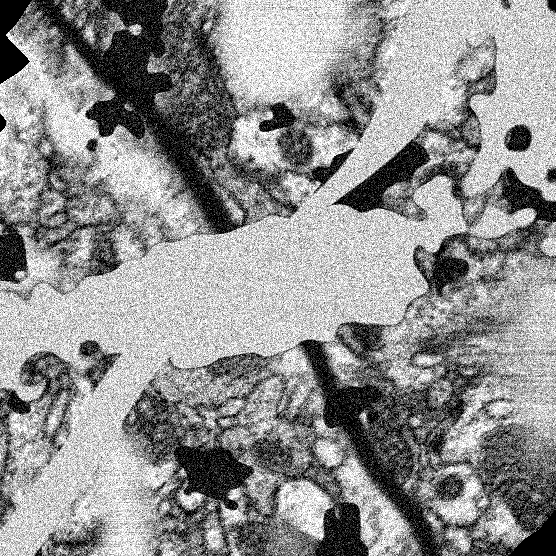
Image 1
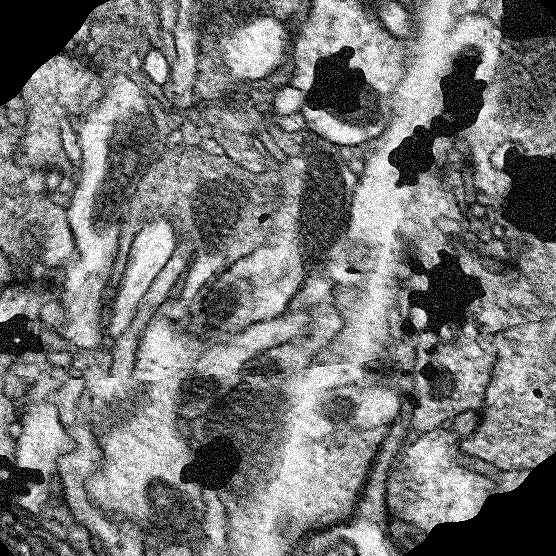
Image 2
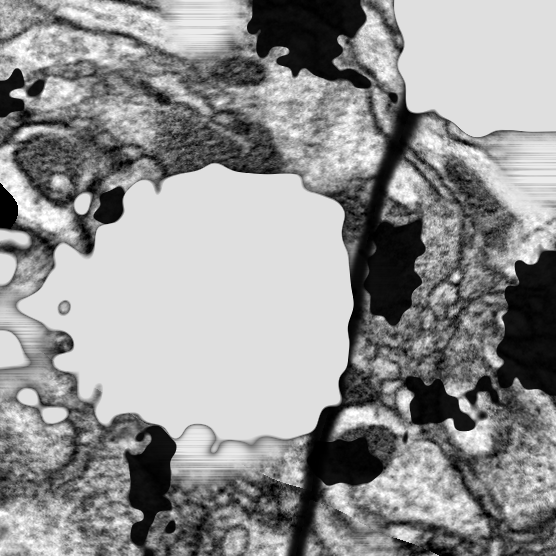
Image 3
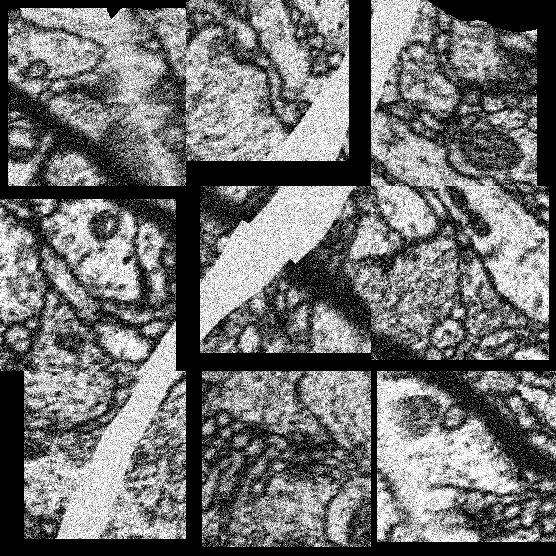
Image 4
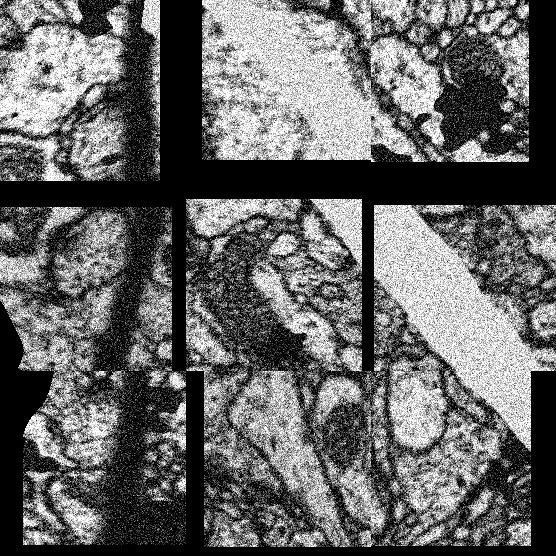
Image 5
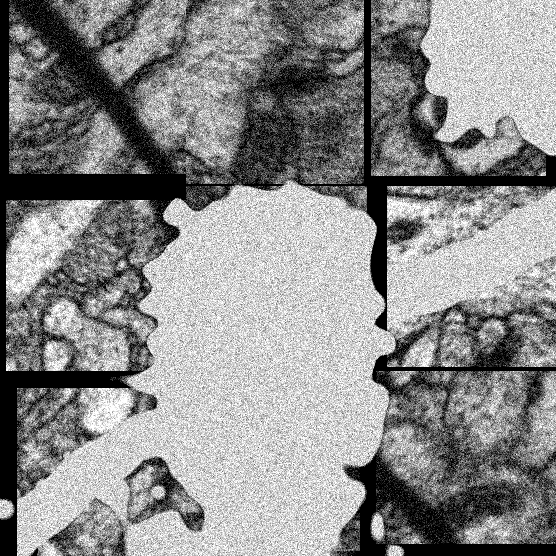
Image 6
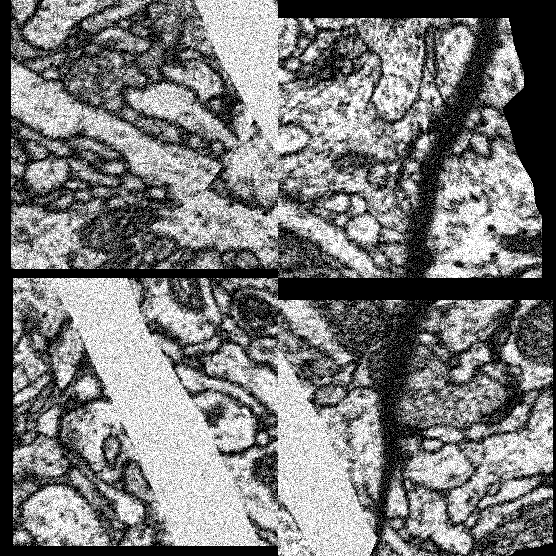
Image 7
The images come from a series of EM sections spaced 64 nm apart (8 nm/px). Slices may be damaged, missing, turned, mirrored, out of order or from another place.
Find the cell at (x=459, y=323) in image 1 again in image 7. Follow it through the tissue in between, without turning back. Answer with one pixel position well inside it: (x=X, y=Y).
(x=351, y=134)

